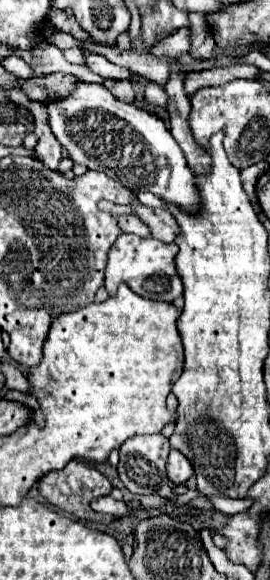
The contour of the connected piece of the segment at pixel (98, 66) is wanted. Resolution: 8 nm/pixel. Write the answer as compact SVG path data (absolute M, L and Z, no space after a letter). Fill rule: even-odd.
M89 54L89 56L85 56L85 60L87 60L87 66L89 66L95 74L99 74L99 76L103 76L103 78L119 78L119 80L131 78L131 72L129 72L127 68L121 68L121 66L111 64L111 62L109 62L107 58L103 58L101 54Z

